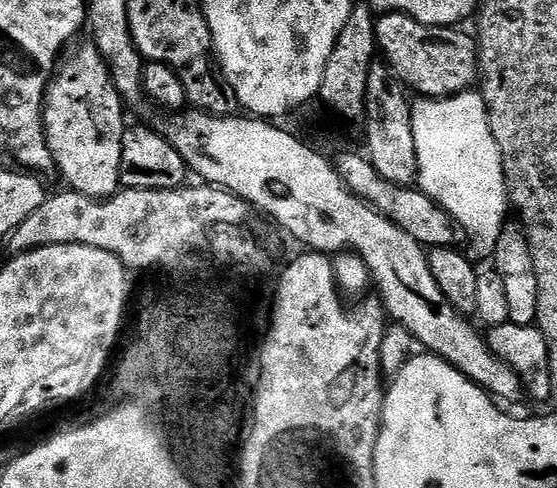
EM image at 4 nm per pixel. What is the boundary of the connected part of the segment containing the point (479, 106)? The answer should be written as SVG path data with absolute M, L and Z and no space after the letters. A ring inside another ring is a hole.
M470 90L467 92L459 92L457 95L448 96L445 99L421 98L418 99L417 102L418 104L414 103L412 105L414 150L417 155L417 174L415 177L416 187L441 207L464 235L465 232L469 235L470 242L477 244L479 251L485 252L485 254L492 253L494 246L497 245L497 236L501 233L502 228L504 228L507 223L505 211L508 213L511 205L509 203L509 193L505 191L505 165L501 158L499 146L495 142L495 138L489 129L489 116L485 112L485 99L481 97L480 91Z

